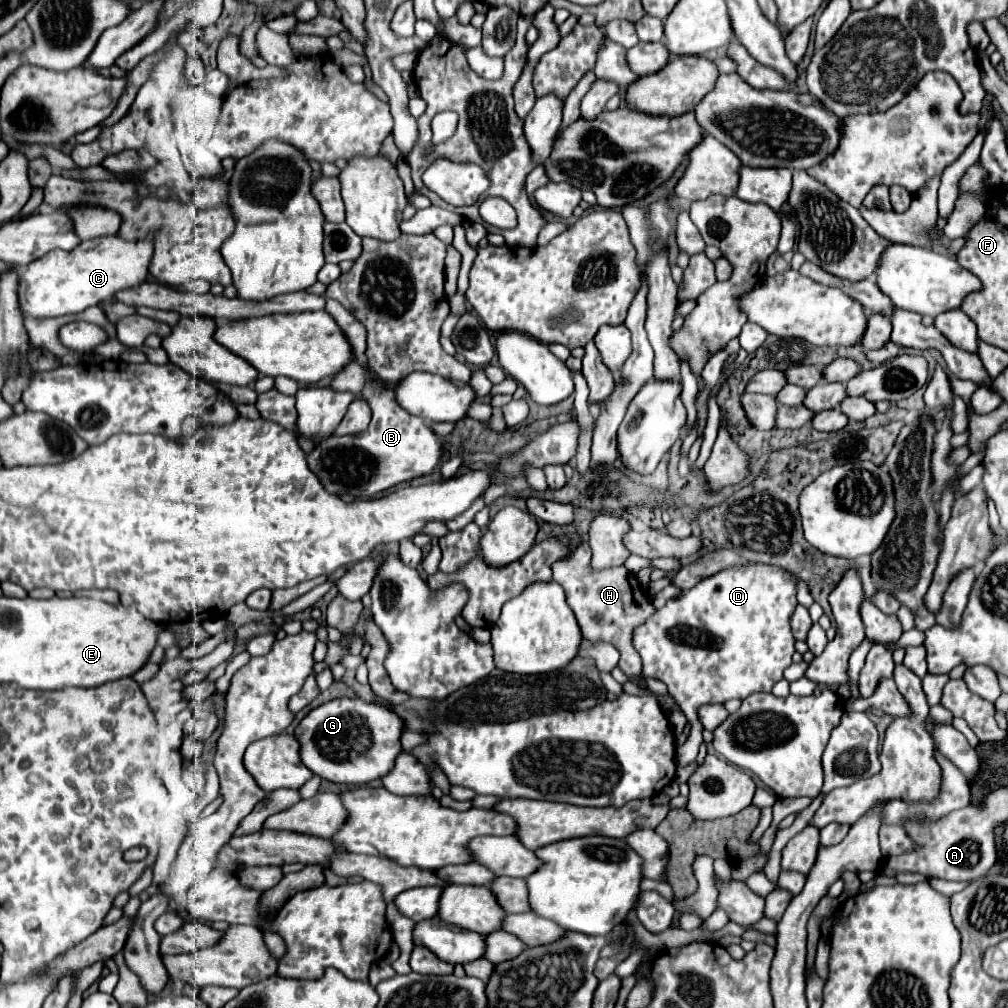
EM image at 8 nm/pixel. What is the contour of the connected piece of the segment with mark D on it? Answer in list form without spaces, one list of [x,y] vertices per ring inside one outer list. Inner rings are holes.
[[[747,562],[745,566],[725,568],[693,588],[683,590],[643,626],[635,628],[633,644],[643,660],[643,676],[663,680],[691,724],[689,740],[677,748],[677,764],[689,764],[697,758],[703,742],[703,724],[699,722],[699,708],[703,704],[725,704],[731,698],[743,700],[753,692],[771,692],[773,684],[783,678],[783,670],[791,664],[795,652],[795,638],[791,632],[791,616],[795,608],[797,582],[787,570],[771,564]]]

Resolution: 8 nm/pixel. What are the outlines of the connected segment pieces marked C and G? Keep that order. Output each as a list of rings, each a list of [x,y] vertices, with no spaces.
[[[119,236],[83,240],[75,252],[49,252],[19,272],[19,308],[27,318],[57,318],[79,314],[89,306],[109,300],[123,288],[133,288],[147,278],[151,244],[131,244]]]
[[[335,698],[313,708],[297,726],[295,734],[301,742],[301,760],[315,776],[335,784],[369,784],[381,780],[395,766],[401,754],[401,734],[405,722],[383,704],[365,702],[361,698]]]

